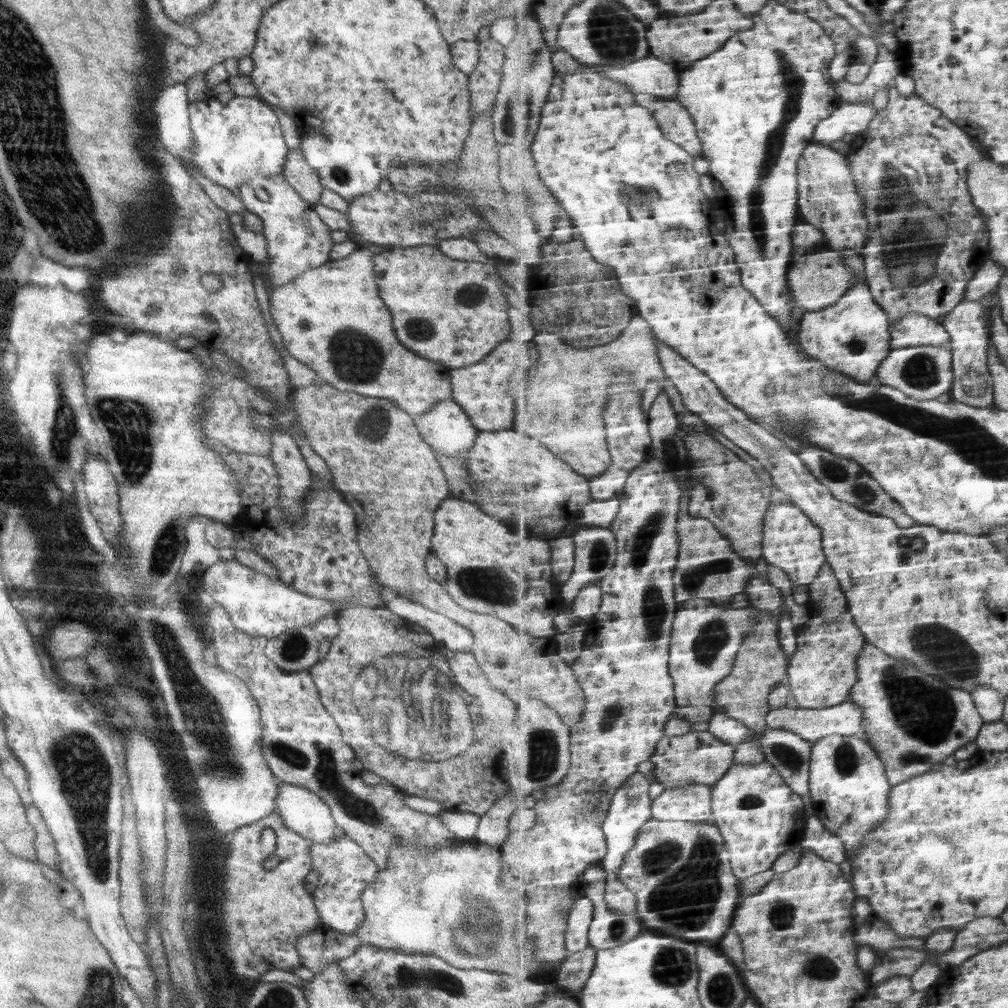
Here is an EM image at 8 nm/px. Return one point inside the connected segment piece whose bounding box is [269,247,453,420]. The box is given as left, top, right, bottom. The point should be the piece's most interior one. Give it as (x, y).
(331, 318)

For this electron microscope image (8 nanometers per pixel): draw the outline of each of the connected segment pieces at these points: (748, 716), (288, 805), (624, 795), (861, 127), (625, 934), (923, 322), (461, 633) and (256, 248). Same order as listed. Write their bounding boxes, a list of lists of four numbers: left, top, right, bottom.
[[712,610,790,764],[275,781,344,844],[603,772,655,874],[816,101,878,145],[590,901,645,950],[891,314,952,350],[386,594,473,653],[229,212,268,267]]

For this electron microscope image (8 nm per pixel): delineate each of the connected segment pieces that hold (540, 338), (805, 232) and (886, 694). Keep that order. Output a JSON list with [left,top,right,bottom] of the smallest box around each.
[[510,312,665,479],[791,220,829,267],[850,642,987,787]]

